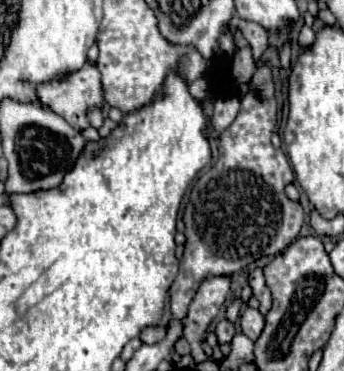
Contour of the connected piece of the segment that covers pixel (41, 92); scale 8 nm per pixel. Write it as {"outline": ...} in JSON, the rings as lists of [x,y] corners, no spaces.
{"outline":[[[86,61],[82,69],[78,71],[72,71],[64,77],[58,77],[58,79],[50,79],[48,83],[42,83],[42,85],[36,85],[36,97],[40,99],[40,103],[54,111],[56,115],[60,115],[62,119],[66,119],[68,125],[76,127],[78,131],[84,131],[90,127],[90,121],[88,121],[88,113],[90,109],[94,107],[102,107],[104,105],[104,87],[102,87],[102,79],[100,79],[100,71],[96,67],[96,63],[92,61]]]}

